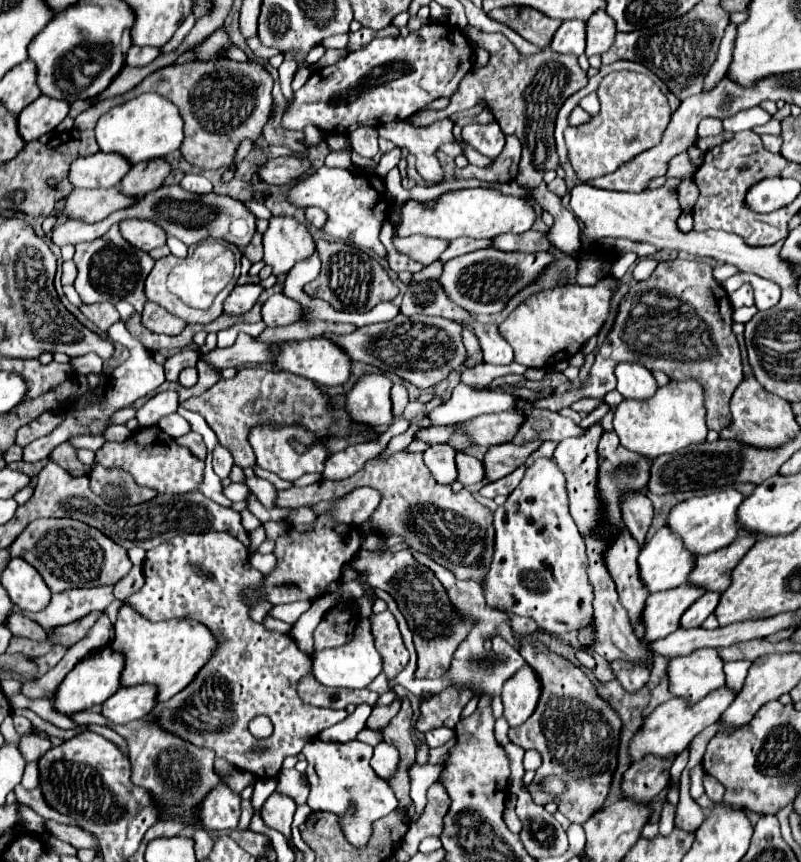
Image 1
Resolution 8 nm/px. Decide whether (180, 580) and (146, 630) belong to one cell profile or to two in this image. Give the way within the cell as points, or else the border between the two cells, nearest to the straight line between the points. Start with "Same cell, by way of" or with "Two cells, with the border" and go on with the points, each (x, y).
Two cells, with the border (126, 602), (150, 621), (160, 622), (170, 619), (190, 618), (198, 621), (198, 623), (202, 623), (211, 632)

